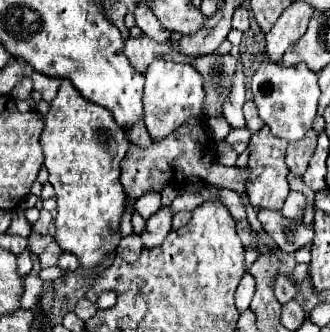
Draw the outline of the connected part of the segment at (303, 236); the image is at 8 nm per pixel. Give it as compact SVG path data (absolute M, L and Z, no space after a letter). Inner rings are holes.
M260 210L258 220L260 220L262 228L272 236L272 240L284 252L296 252L298 248L310 244L314 238L314 232L310 226L292 222L290 218L284 218L282 212Z

